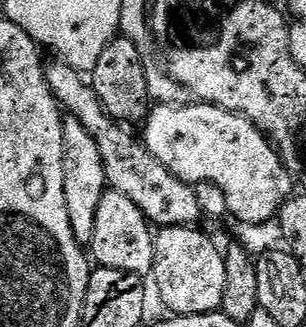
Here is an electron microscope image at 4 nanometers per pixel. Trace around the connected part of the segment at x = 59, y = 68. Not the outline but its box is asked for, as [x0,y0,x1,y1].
[46,61,203,227]

